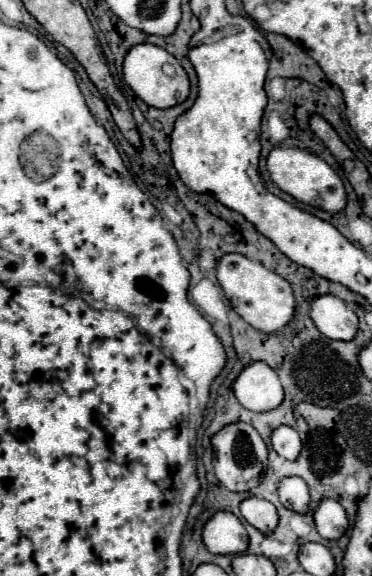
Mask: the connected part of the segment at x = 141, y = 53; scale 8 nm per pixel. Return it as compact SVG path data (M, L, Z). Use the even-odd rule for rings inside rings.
M138 44L126 54L126 58L124 58L124 80L148 106L160 108L160 110L182 104L190 96L190 80L188 80L188 74L184 72L184 68L180 66L180 62L170 52L166 52L164 48L158 48L152 44ZM166 62L170 62L176 68L174 78L170 78L162 72L162 66Z

